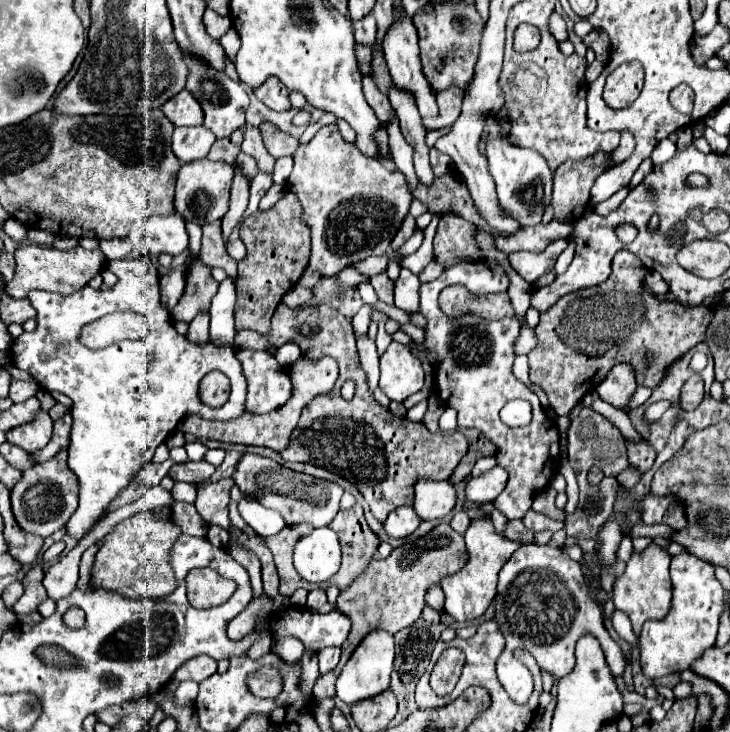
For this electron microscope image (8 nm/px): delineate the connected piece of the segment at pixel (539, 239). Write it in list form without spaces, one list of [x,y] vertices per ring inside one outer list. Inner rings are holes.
[[[552,220],[548,226],[538,224],[538,226],[530,226],[530,228],[520,228],[516,232],[516,236],[510,238],[496,238],[496,246],[504,252],[514,252],[514,250],[544,250],[548,246],[548,242],[556,240],[556,238],[566,238],[570,234],[572,226],[566,226],[562,222]]]

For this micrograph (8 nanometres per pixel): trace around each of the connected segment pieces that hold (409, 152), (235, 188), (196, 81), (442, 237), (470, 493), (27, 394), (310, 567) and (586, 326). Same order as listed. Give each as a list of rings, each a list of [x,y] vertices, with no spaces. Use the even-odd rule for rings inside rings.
[[[400,122],[396,124],[388,124],[388,144],[390,144],[390,152],[392,152],[392,160],[396,162],[398,170],[406,176],[408,180],[408,188],[410,192],[414,192],[420,184],[416,172],[414,172],[414,166],[412,166],[412,156],[414,156],[414,148],[404,140],[402,132],[400,132]]]
[[[236,168],[236,176],[232,182],[232,196],[230,196],[230,212],[222,218],[222,236],[228,242],[234,226],[242,220],[242,214],[248,206],[248,180],[244,178],[242,170]]]
[[[184,56],[184,64],[188,64],[188,84],[186,88],[200,100],[204,110],[204,126],[216,134],[216,138],[230,136],[236,128],[244,126],[244,114],[248,110],[248,94],[240,86],[240,82],[232,80],[226,72],[212,72],[212,68],[204,68],[200,60],[192,60],[192,56]]]
[[[446,212],[434,236],[434,258],[442,262],[446,268],[450,264],[458,264],[460,258],[474,258],[480,260],[482,254],[474,242],[474,226],[472,222],[464,220],[454,212]]]
[[[494,466],[492,470],[466,480],[466,496],[470,502],[476,504],[492,502],[506,488],[506,482],[508,482],[508,472],[500,466]]]
[[[12,380],[10,384],[10,398],[14,402],[24,402],[32,396],[36,396],[38,392],[38,386],[34,382],[20,382],[20,380]]]
[[[328,526],[312,530],[294,544],[294,568],[304,580],[328,580],[340,568],[340,544]]]
[[[620,250],[612,260],[612,274],[606,282],[592,288],[578,290],[578,292],[570,292],[562,296],[554,306],[550,306],[546,312],[540,314],[540,322],[534,328],[538,336],[538,344],[528,354],[530,380],[546,392],[548,402],[558,416],[568,414],[582,400],[584,394],[592,392],[604,380],[606,372],[616,364],[616,360],[630,362],[636,370],[636,382],[648,388],[654,388],[662,380],[664,370],[676,358],[680,358],[684,352],[688,352],[692,346],[704,340],[704,332],[708,322],[712,320],[712,312],[706,306],[686,308],[678,302],[654,298],[650,292],[644,290],[644,284],[642,284],[644,274],[646,274],[644,264],[640,264],[640,260],[632,252]],[[560,336],[584,336],[584,352],[574,350]]]

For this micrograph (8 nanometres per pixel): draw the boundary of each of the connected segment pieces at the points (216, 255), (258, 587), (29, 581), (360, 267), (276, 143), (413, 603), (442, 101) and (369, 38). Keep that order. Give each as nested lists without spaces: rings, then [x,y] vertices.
[[[202,224],[202,248],[200,248],[200,260],[214,268],[220,266],[226,270],[230,278],[236,278],[236,260],[232,260],[226,252],[226,244],[220,236],[220,224]]]
[[[230,544],[228,552],[236,558],[236,562],[240,562],[250,572],[254,596],[260,596],[264,590],[262,590],[262,580],[260,580],[260,562],[258,562],[258,558],[250,550],[244,550],[242,546],[236,546],[236,544]]]
[[[36,564],[23,578],[25,592],[12,607],[15,614],[28,614],[37,611],[39,604],[48,598],[42,584],[44,574],[41,565]]]
[[[384,254],[384,256],[370,256],[368,260],[364,260],[364,262],[356,262],[356,264],[350,264],[348,268],[358,270],[358,272],[364,274],[364,276],[374,276],[374,274],[378,274],[378,272],[384,272],[386,266],[388,266],[388,256]]]
[[[262,122],[260,124],[260,132],[262,132],[262,140],[266,150],[274,156],[274,158],[282,158],[282,156],[292,156],[294,150],[298,148],[298,138],[294,138],[288,132],[282,132],[280,128],[276,128],[272,122]]]
[[[448,522],[438,524],[430,534],[426,534],[414,542],[406,542],[406,544],[394,548],[386,560],[374,558],[370,562],[370,566],[366,568],[366,572],[360,574],[358,580],[352,586],[348,586],[346,590],[342,590],[338,596],[338,610],[350,618],[352,630],[348,634],[348,640],[342,644],[340,664],[332,672],[328,672],[316,680],[314,698],[316,700],[334,698],[336,678],[340,676],[344,664],[348,662],[348,658],[352,656],[356,646],[362,642],[362,638],[376,628],[396,634],[398,630],[414,624],[424,610],[424,594],[428,592],[428,588],[440,580],[452,576],[454,572],[458,572],[466,564],[466,560],[468,560],[468,554],[466,554],[466,546],[464,546],[464,536],[454,532]]]
[[[448,88],[448,92],[438,92],[436,94],[438,100],[438,108],[440,108],[440,116],[436,120],[422,120],[426,130],[438,130],[438,128],[446,128],[450,126],[458,114],[460,114],[460,104],[462,104],[462,96],[460,92],[456,92],[456,88]]]
[[[368,14],[364,20],[354,22],[354,36],[358,44],[372,46],[376,40],[376,20],[372,14]]]

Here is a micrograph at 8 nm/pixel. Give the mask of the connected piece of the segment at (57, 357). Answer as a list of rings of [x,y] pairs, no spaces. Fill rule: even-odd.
[[[111,260],[108,269],[113,272],[118,282],[108,290],[94,290],[90,286],[84,286],[80,292],[74,292],[72,296],[56,296],[52,292],[30,292],[28,300],[38,312],[38,328],[32,334],[22,334],[12,342],[12,362],[14,366],[28,370],[34,374],[34,378],[46,388],[46,390],[58,390],[72,398],[70,414],[74,418],[72,422],[72,434],[70,434],[70,448],[68,448],[68,466],[80,480],[80,506],[72,514],[72,518],[66,524],[68,536],[80,542],[98,520],[102,520],[106,508],[110,502],[130,484],[130,480],[136,476],[138,470],[142,470],[154,456],[156,446],[168,438],[172,430],[176,430],[178,422],[188,414],[198,414],[204,420],[220,420],[228,422],[236,416],[244,414],[244,400],[246,400],[246,380],[240,360],[236,360],[236,348],[234,346],[216,346],[212,342],[208,344],[192,344],[184,336],[180,336],[174,330],[170,312],[160,302],[160,274],[158,268],[148,260]],[[110,312],[136,312],[146,316],[146,322],[150,328],[150,334],[146,340],[126,340],[118,342],[114,346],[108,346],[106,350],[90,350],[78,342],[78,332],[84,322],[90,322],[94,318],[100,318]],[[220,370],[226,372],[226,376],[232,382],[230,398],[220,408],[210,408],[200,402],[198,398],[198,382],[200,378],[210,372]]]

